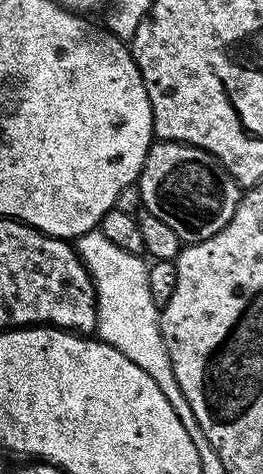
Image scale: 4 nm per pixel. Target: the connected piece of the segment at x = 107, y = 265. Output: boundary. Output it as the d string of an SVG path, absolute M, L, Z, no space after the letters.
M99 229L87 231L75 240L74 246L96 286L98 321L95 334L100 342L109 343L118 349L118 353L122 353L122 357L130 357L130 361L134 361L142 373L154 377L154 385L162 389L166 401L170 401L170 409L178 413L178 421L182 421L187 431L195 432L198 417L194 417L194 409L190 409L190 401L186 401L186 393L182 393L178 377L174 377L174 365L170 365L170 353L166 353L166 341L162 341L161 308L156 307L154 297L150 297L148 263L139 255L118 249L114 241L102 237Z

